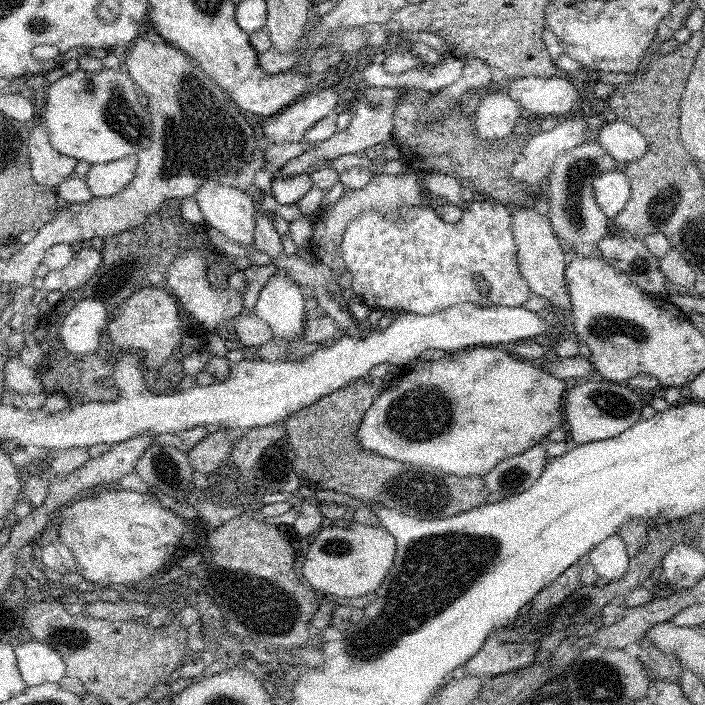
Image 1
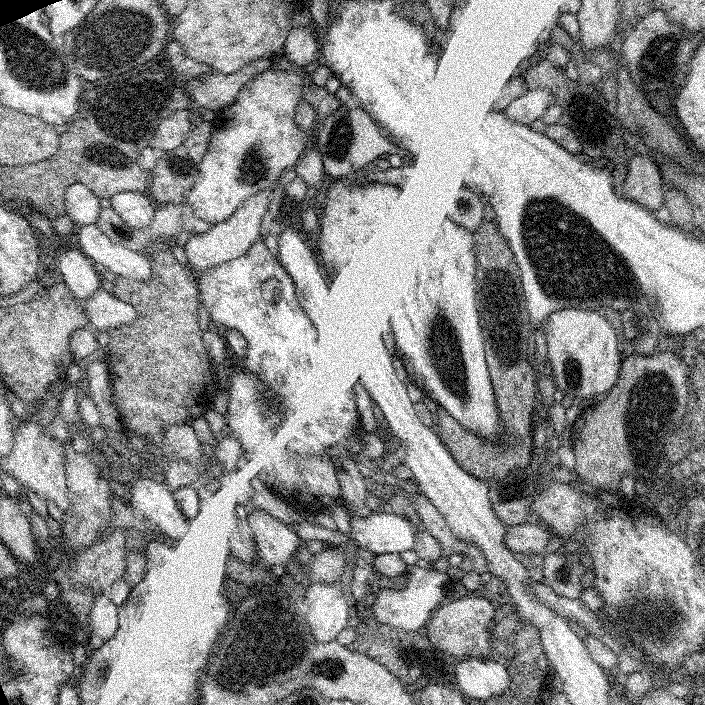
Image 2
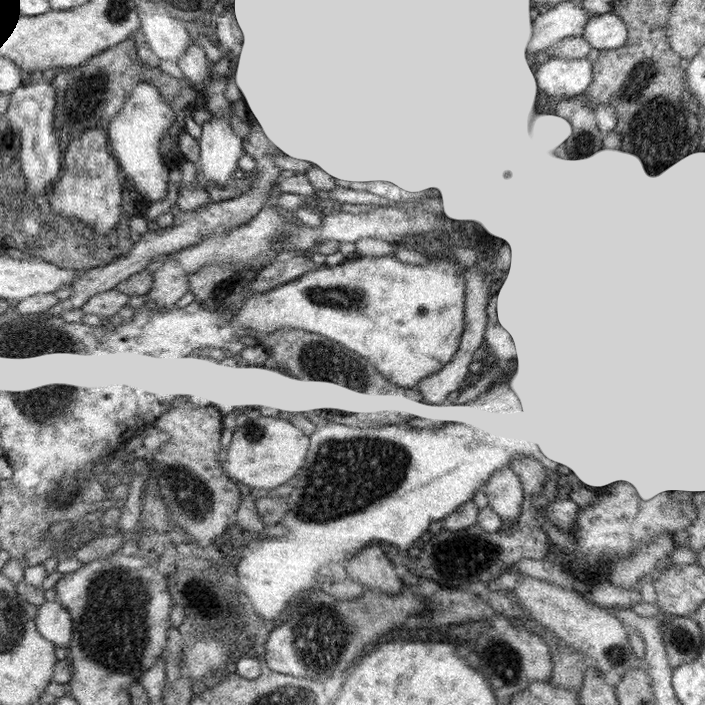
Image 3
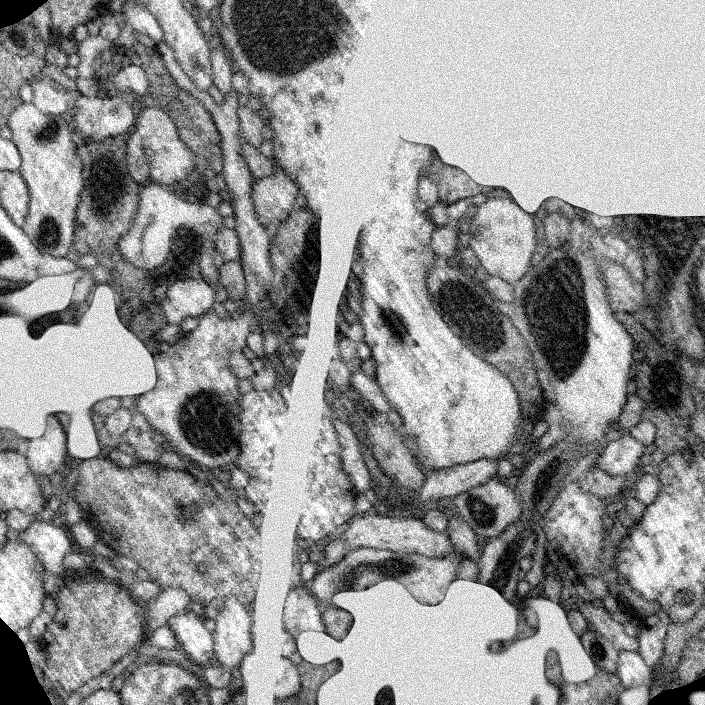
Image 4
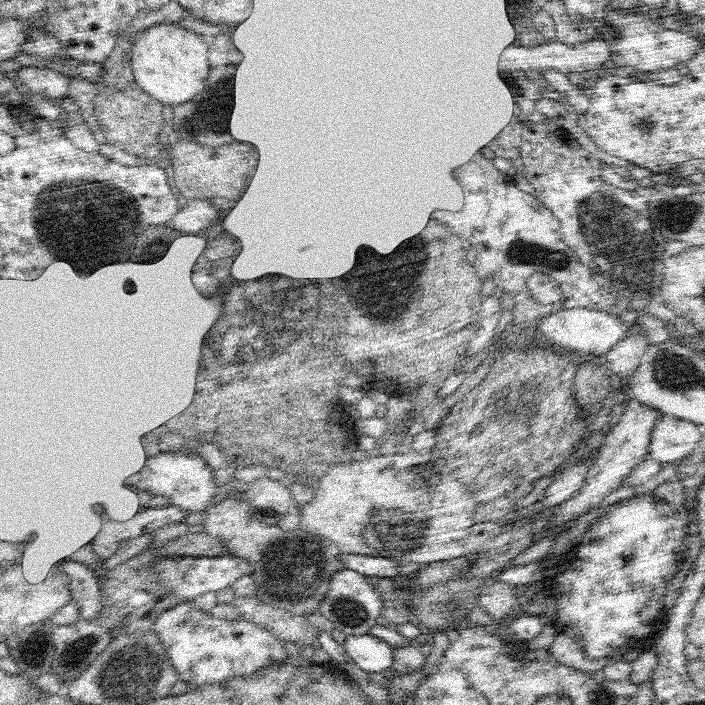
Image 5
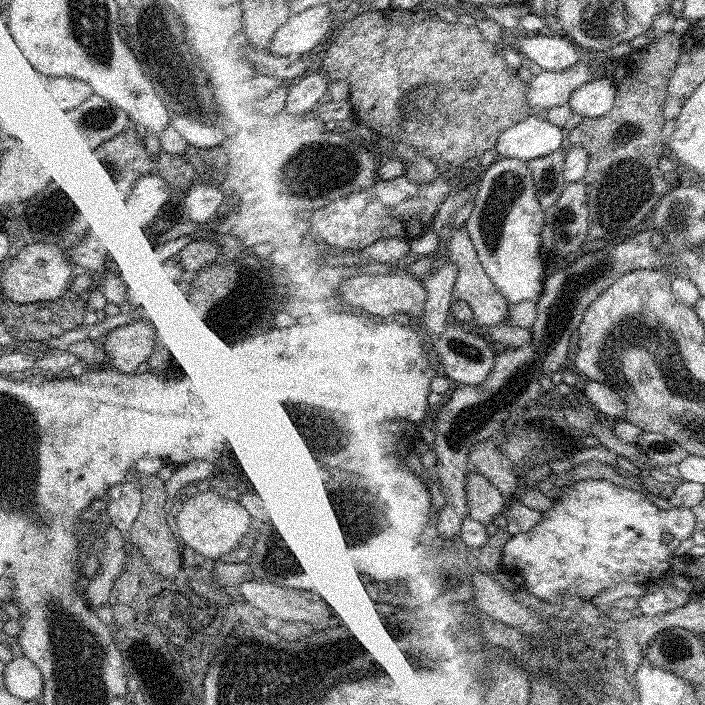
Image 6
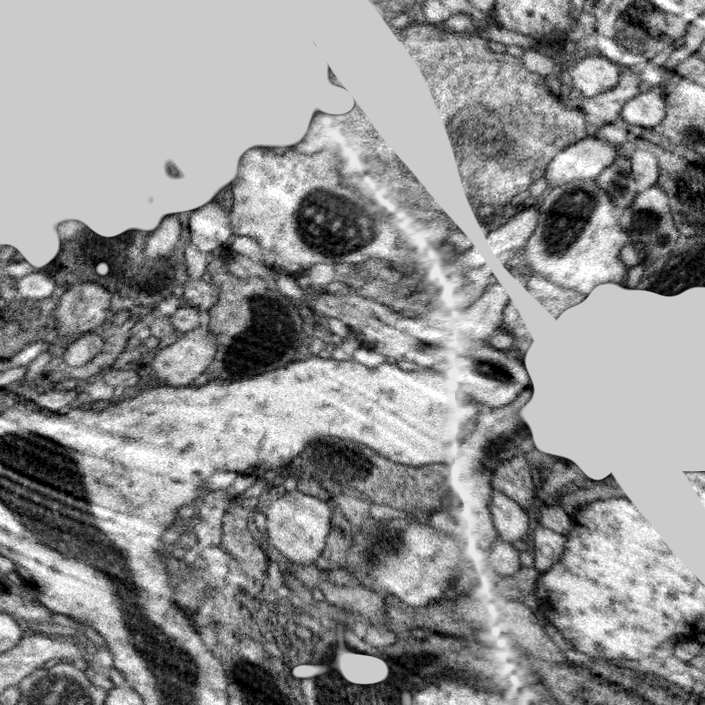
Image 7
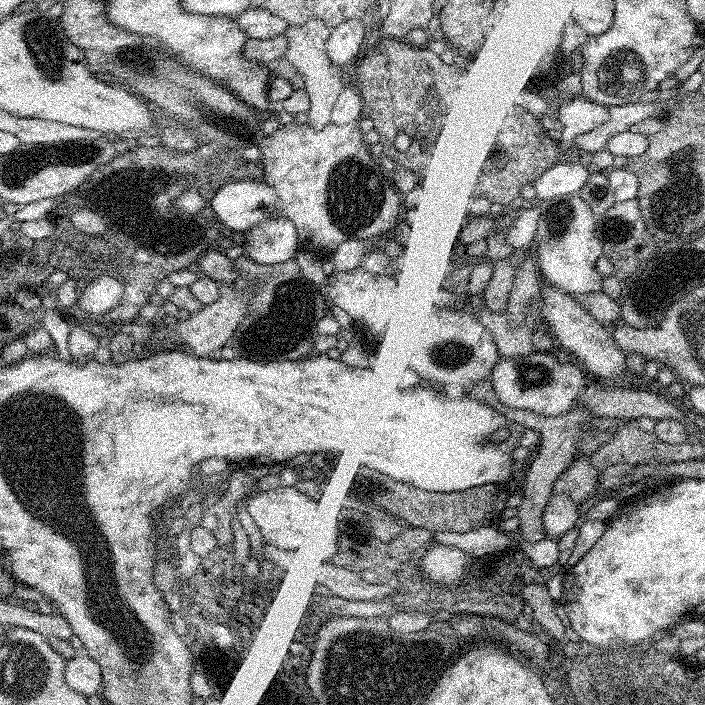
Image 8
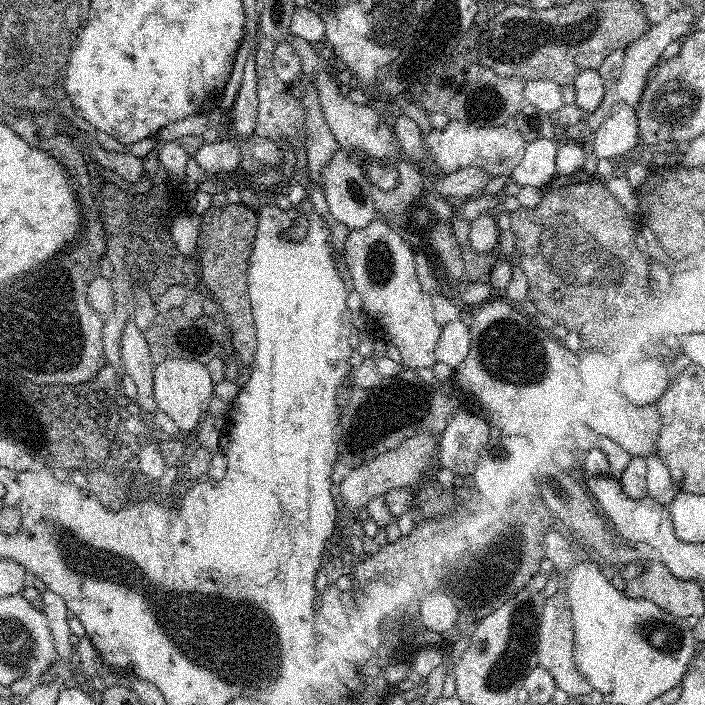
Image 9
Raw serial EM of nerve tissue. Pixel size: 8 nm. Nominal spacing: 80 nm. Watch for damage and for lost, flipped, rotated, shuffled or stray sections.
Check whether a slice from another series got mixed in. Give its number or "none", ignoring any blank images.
5

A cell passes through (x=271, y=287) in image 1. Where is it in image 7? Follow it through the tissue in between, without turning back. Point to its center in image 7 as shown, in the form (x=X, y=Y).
(x=210, y=228)

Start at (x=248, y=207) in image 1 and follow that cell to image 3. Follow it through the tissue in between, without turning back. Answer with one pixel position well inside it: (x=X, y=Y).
(x=165, y=36)

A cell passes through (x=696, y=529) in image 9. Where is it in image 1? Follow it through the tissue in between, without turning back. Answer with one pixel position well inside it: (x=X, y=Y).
(x=253, y=14)

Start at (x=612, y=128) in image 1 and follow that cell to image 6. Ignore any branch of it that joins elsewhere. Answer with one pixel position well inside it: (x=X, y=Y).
(x=594, y=99)

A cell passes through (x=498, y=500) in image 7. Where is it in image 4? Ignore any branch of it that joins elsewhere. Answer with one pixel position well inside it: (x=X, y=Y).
(x=619, y=457)

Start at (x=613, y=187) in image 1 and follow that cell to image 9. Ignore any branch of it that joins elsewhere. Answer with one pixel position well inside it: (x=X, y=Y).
(x=538, y=165)

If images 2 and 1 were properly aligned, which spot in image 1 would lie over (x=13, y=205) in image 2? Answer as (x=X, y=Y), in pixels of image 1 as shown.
(x=647, y=68)

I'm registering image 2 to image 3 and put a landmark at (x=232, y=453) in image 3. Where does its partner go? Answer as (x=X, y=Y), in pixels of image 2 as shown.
(x=597, y=386)

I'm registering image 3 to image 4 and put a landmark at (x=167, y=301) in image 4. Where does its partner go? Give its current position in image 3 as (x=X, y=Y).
(x=210, y=118)

